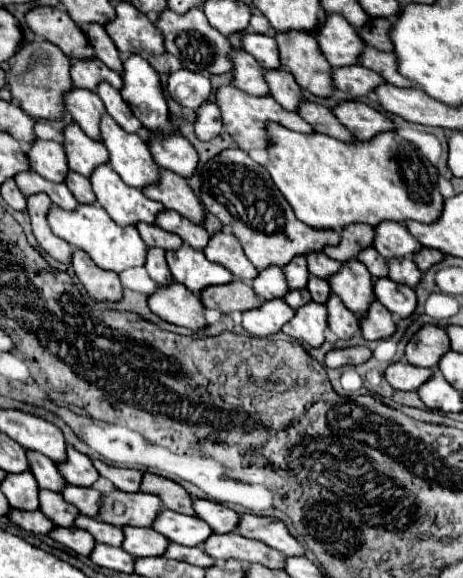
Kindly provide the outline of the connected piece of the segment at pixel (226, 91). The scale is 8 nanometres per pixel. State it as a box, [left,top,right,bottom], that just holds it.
[216,86,314,152]

